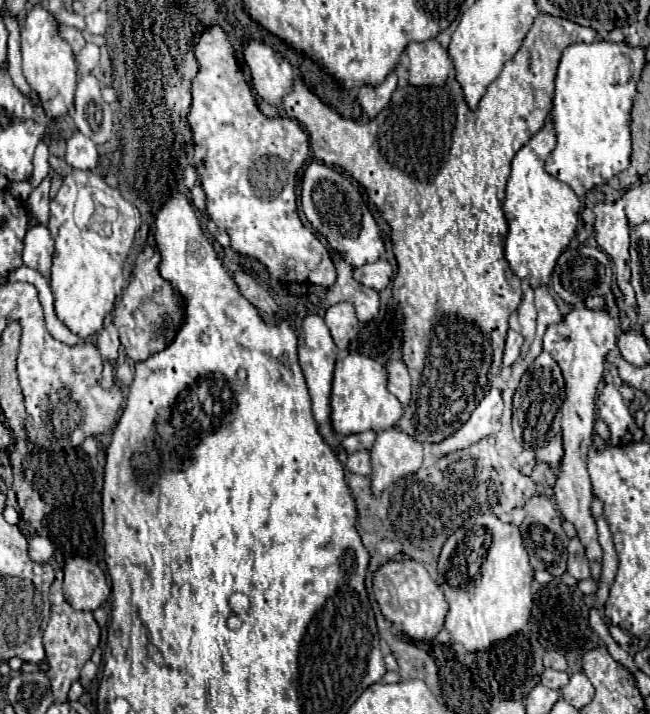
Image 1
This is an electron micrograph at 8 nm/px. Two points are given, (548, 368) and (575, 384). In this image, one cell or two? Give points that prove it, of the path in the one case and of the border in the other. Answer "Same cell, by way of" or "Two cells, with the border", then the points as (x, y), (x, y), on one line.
Two cells, with the border (543, 349), (547, 350), (554, 357), (554, 360), (558, 362), (565, 380), (565, 400), (561, 409), (564, 457), (561, 463)

